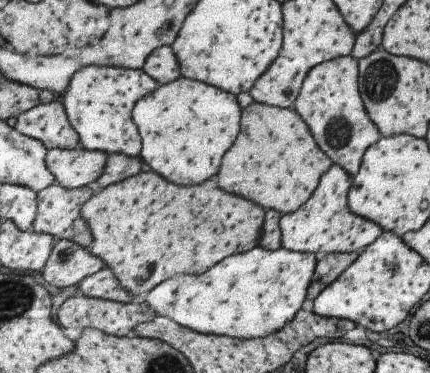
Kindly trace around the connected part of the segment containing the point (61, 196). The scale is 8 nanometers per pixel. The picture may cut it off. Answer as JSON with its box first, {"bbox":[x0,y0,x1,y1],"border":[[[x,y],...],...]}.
{"bbox":[32,182,93,248],"border":[[[58,182],[52,183],[48,188],[37,192],[37,213],[32,230],[52,235],[56,240],[68,239],[84,248],[90,247],[93,234],[87,222],[82,218],[81,208],[92,195],[92,189],[87,185],[67,189]]]}

